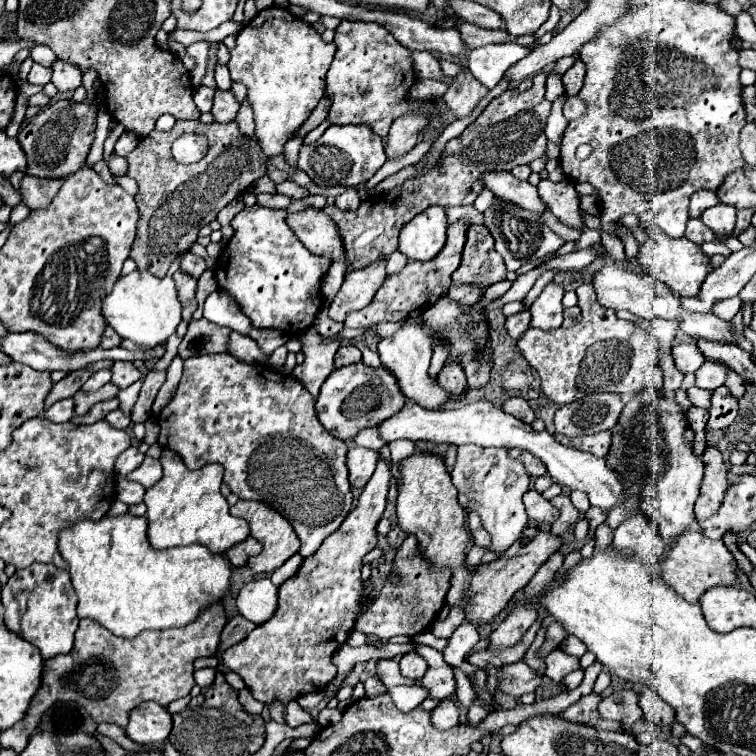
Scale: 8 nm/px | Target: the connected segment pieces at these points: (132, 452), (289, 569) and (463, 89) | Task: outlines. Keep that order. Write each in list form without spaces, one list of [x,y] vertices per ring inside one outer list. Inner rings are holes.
[[[130,446],[128,450],[124,450],[118,460],[116,460],[116,474],[118,476],[126,476],[130,474],[132,470],[136,470],[144,460],[144,454],[140,454],[134,446]]]
[[[294,554],[292,558],[288,558],[278,570],[274,570],[274,574],[272,574],[272,582],[276,584],[276,586],[280,586],[284,580],[288,580],[296,570],[298,570],[298,566],[302,564],[302,556],[300,554]]]
[[[464,70],[454,78],[454,84],[444,94],[444,102],[458,118],[466,118],[476,110],[478,102],[486,96],[486,92],[488,88],[474,80],[474,76],[468,70]]]

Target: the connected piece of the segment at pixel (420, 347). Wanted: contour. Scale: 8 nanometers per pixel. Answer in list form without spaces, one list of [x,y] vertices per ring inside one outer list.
[[[414,324],[402,326],[394,336],[382,338],[378,342],[378,356],[382,360],[382,366],[390,374],[394,374],[394,378],[400,386],[400,392],[404,392],[406,400],[420,404],[422,408],[432,408],[432,410],[438,410],[446,404],[448,392],[444,392],[440,388],[438,380],[428,374],[430,358],[432,358],[432,340],[426,330],[422,330],[420,326],[414,326]]]

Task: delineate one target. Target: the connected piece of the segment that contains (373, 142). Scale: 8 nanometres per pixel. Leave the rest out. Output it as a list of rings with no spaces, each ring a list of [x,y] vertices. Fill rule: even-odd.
[[[330,126],[316,144],[300,148],[298,168],[318,186],[356,186],[370,180],[386,162],[384,142],[366,126]]]

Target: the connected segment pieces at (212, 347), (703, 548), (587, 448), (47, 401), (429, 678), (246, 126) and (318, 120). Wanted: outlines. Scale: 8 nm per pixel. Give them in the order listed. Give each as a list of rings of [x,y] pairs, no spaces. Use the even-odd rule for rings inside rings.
[[[204,318],[198,322],[190,322],[188,334],[184,336],[182,344],[178,346],[178,354],[186,360],[186,358],[198,356],[198,354],[228,352],[230,332],[232,332],[230,328],[216,326],[212,322],[206,322]]]
[[[690,528],[682,536],[678,536],[676,544],[662,556],[662,576],[666,584],[672,586],[682,598],[696,604],[708,588],[732,586],[738,580],[736,570],[738,564],[722,540],[710,540],[702,532]]]
[[[596,432],[592,436],[578,436],[578,438],[566,438],[566,436],[556,436],[556,440],[564,446],[572,446],[582,452],[590,452],[598,458],[606,458],[610,444],[612,444],[612,432]]]
[[[100,360],[100,362],[90,364],[88,368],[68,372],[66,378],[62,378],[60,382],[56,382],[56,384],[52,386],[52,392],[48,392],[48,396],[44,398],[44,410],[48,410],[48,408],[50,408],[54,402],[58,402],[58,400],[64,400],[64,398],[74,396],[74,394],[80,390],[80,386],[82,386],[96,370],[100,370],[100,368],[110,368],[110,366],[112,366],[112,360],[104,360],[104,362]]]
[[[412,642],[412,646],[414,646],[414,652],[421,655],[428,664],[428,670],[424,678],[418,682],[420,686],[424,686],[428,690],[428,698],[442,700],[442,698],[452,696],[456,682],[454,682],[452,668],[444,662],[442,652],[434,650],[428,644]]]
[[[244,102],[244,104],[240,106],[240,112],[238,112],[238,116],[236,116],[236,122],[238,122],[238,126],[240,126],[240,132],[258,144],[258,138],[256,138],[256,134],[254,134],[252,108],[250,108],[248,102]]]
[[[322,98],[320,102],[318,102],[318,106],[312,110],[312,114],[308,116],[308,120],[298,128],[298,132],[294,132],[294,136],[292,138],[304,138],[312,128],[316,128],[318,124],[322,124],[324,122],[324,118],[326,118],[326,114],[328,114],[328,108],[330,108],[330,100],[326,98]]]

